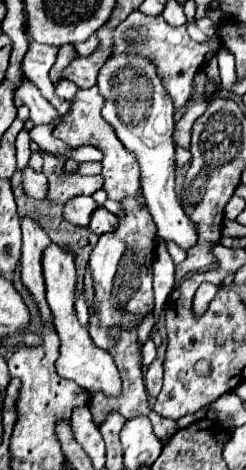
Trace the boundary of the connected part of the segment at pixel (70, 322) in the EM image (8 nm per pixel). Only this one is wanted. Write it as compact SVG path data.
M50 244L42 254L42 268L44 268L44 284L46 284L46 300L54 316L54 326L60 336L60 358L56 362L56 370L62 378L74 380L78 386L86 388L88 392L102 392L112 398L120 396L122 380L120 372L116 370L116 364L112 356L108 356L104 350L94 346L88 332L80 326L74 312L74 282L76 282L76 270L74 270L74 258L70 252L62 250L58 244Z

